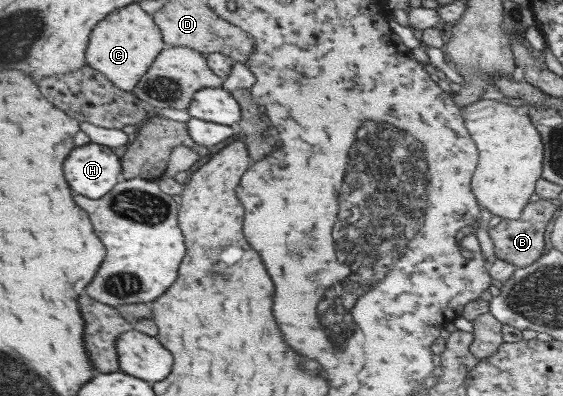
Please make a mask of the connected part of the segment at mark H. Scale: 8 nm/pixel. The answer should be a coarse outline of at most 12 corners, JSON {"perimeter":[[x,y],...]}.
{"perimeter":[[76,148],[64,164],[72,190],[98,200],[120,182],[112,148]]}

